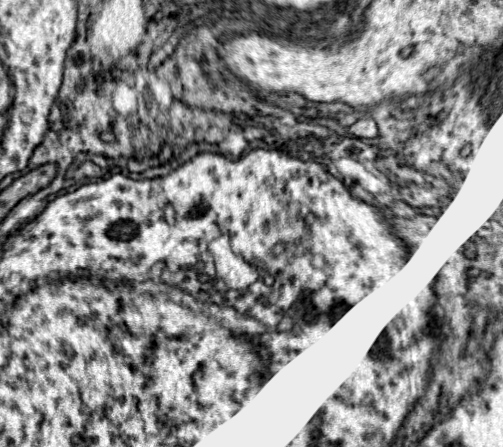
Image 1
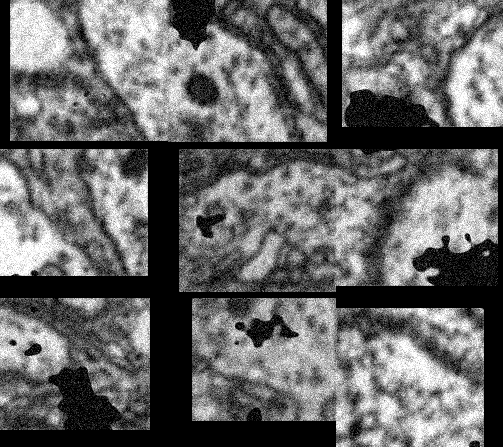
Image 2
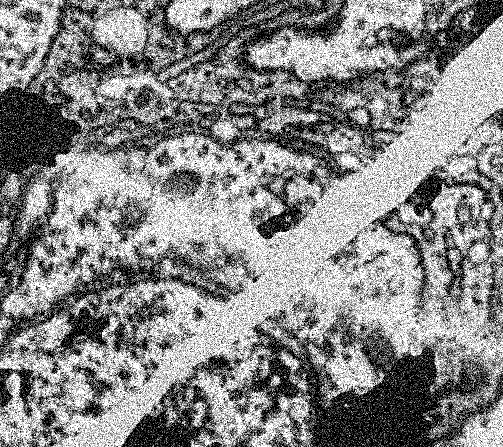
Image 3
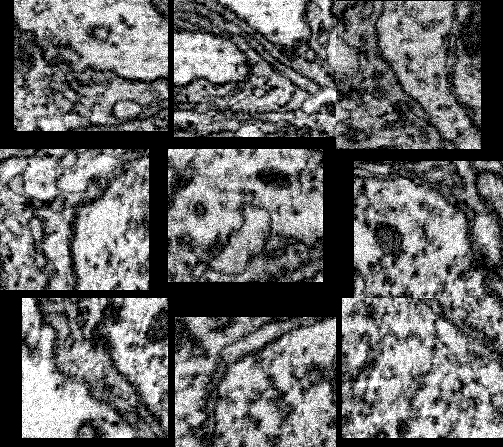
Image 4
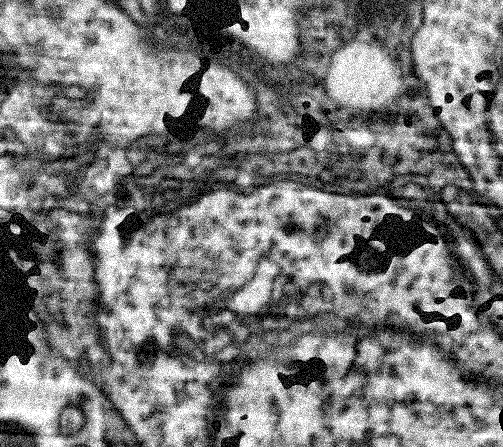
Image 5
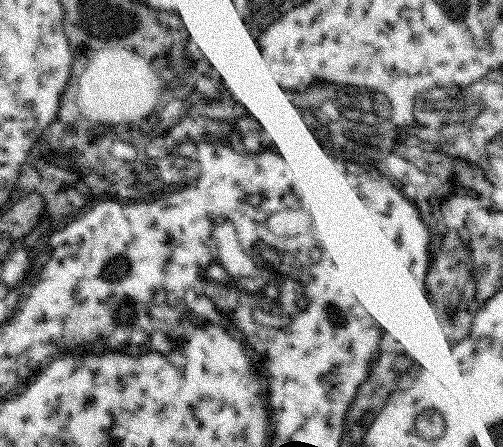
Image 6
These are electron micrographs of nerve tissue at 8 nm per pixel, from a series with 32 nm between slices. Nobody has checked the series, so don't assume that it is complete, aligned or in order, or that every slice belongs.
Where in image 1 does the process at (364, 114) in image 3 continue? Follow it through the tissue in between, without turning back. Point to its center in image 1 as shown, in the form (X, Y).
(363, 128)

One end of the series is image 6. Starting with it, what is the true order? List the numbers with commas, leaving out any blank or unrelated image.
6, 2, 5, 1, 4, 3

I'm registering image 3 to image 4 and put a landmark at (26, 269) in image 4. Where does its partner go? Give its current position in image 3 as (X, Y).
(468, 302)

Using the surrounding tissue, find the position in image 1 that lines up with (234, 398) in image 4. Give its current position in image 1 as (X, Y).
(246, 374)

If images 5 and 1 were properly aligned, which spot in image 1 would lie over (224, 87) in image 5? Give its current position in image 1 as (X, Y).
(258, 52)

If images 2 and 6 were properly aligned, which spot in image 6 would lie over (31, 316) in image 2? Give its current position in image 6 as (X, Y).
(302, 7)

